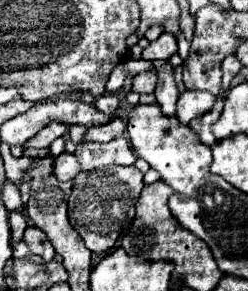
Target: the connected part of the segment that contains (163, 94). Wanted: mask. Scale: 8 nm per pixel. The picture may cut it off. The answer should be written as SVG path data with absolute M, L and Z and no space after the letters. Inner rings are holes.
M154 63L156 69L158 69L158 75L160 75L160 83L156 87L156 101L162 109L164 115L170 115L170 117L176 117L176 101L178 101L178 87L174 83L174 75L172 75L172 67L170 63Z

